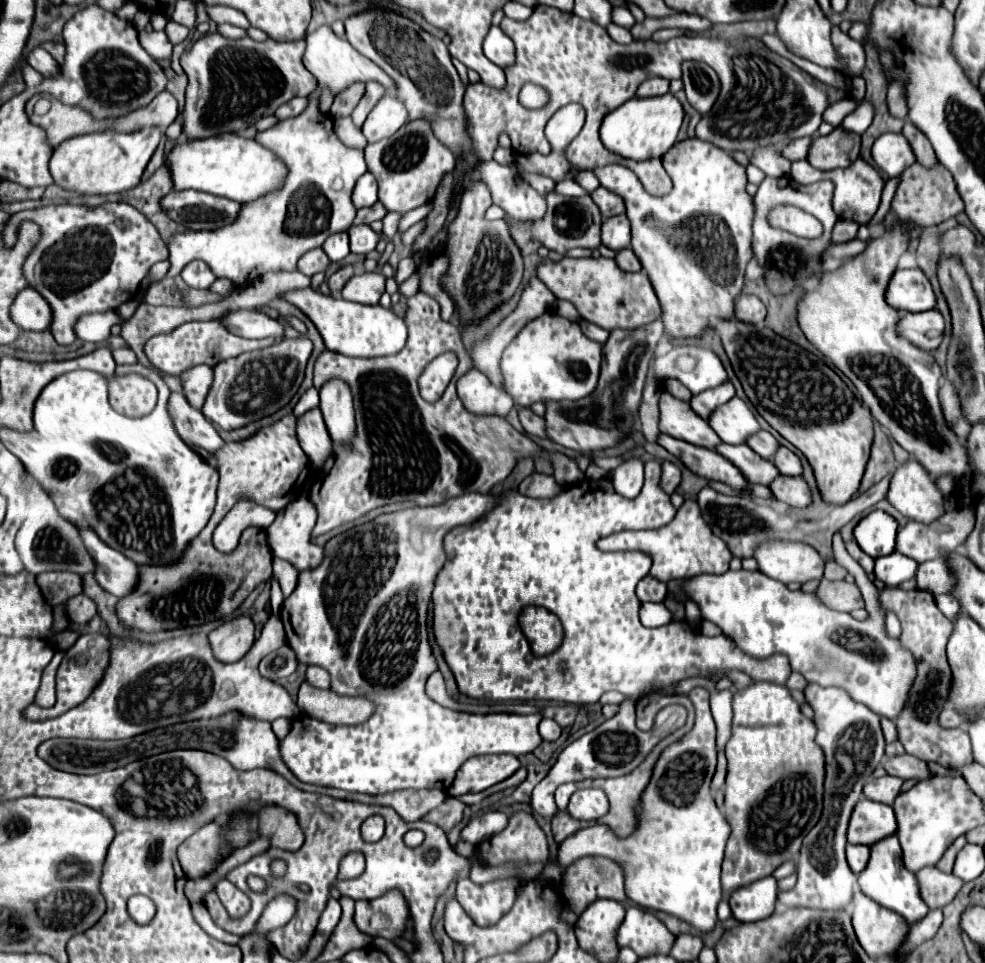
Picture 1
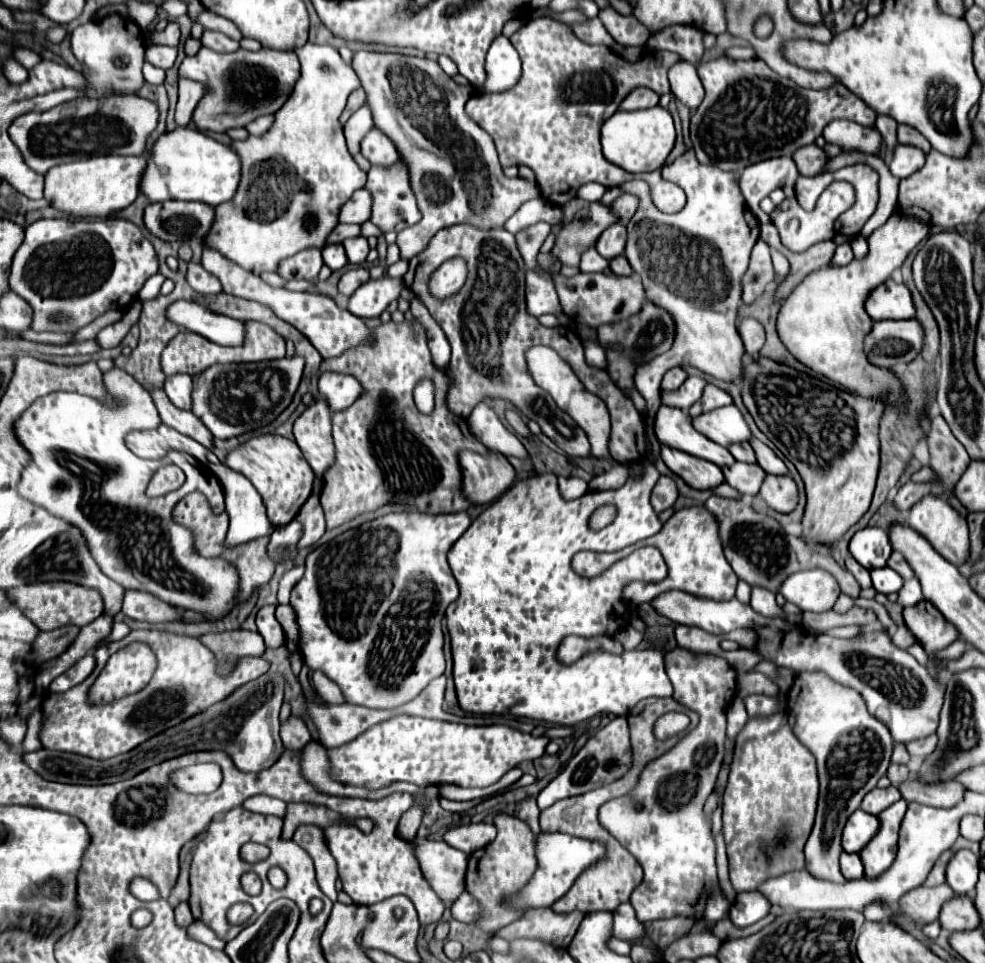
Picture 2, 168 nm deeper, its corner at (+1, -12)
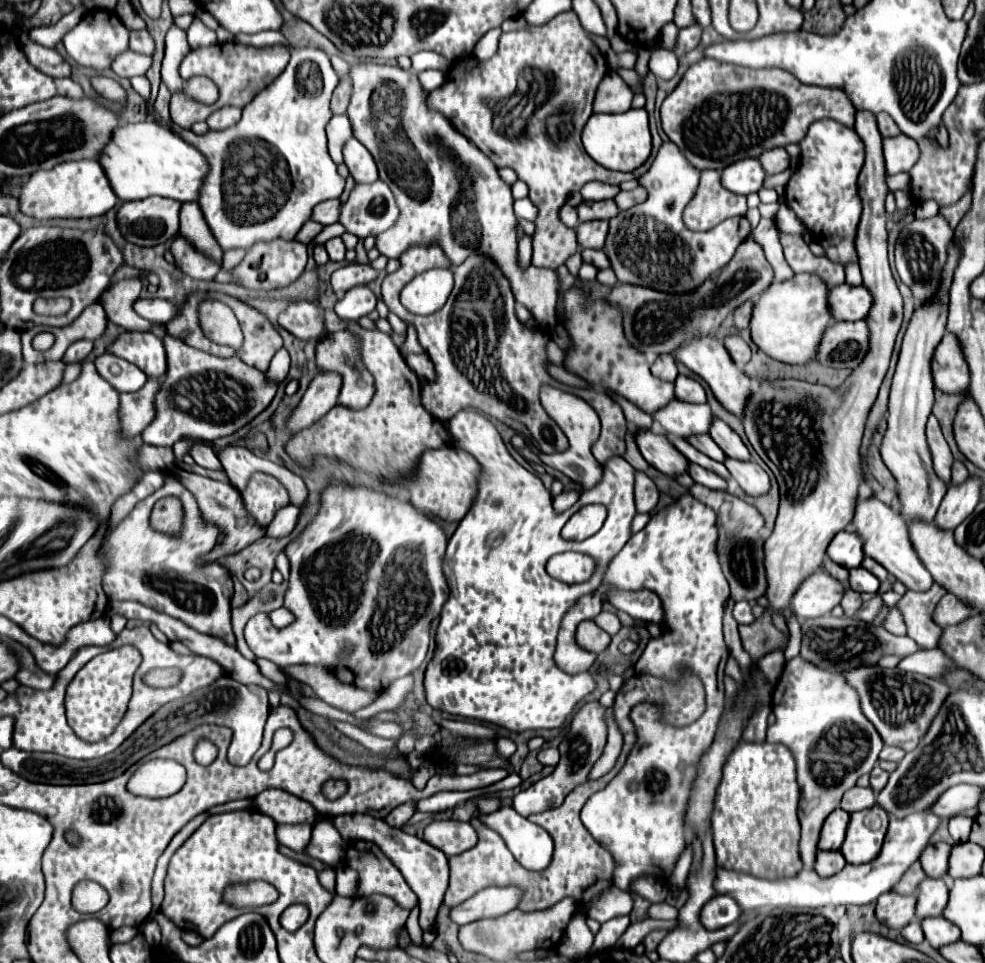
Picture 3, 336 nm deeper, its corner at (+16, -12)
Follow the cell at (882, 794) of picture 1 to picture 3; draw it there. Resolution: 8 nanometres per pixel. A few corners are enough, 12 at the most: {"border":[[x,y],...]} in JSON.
{"border":[[854,786],[844,794],[840,808],[848,814],[872,808],[876,792]]}

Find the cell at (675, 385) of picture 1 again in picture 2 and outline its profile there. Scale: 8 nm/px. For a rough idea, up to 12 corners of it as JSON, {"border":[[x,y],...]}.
{"border":[[671,368],[663,376],[663,390],[677,390],[685,380],[683,368]]}

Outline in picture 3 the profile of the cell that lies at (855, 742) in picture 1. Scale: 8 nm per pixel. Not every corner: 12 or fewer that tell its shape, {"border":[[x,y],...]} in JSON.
{"border":[[800,656],[774,686],[766,742],[800,784],[800,858],[884,742],[844,676]]}

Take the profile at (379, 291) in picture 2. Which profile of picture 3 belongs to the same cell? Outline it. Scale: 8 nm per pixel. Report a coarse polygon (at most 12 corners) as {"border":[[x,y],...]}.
{"border":[[368,286],[350,288],[334,306],[342,320],[360,320],[376,308]]}

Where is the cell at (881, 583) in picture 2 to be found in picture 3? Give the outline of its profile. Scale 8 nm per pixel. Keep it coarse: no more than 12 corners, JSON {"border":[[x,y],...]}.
{"border":[[866,568],[850,570],[850,586],[856,592],[876,594],[880,580]]}

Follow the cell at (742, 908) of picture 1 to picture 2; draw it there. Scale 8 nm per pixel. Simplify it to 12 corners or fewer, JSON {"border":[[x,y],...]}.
{"border":[[739,892],[729,920],[751,926],[769,914],[761,892]]}

